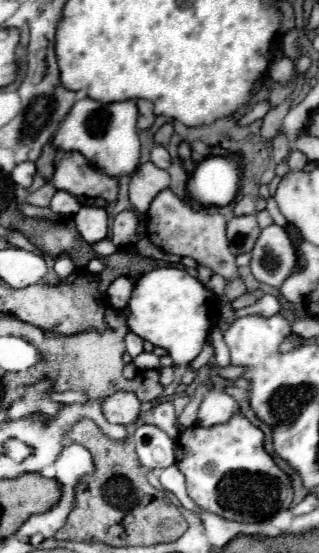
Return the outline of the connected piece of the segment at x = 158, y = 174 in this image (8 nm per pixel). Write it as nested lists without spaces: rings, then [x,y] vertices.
[[[146,162],[146,164],[140,164],[138,170],[134,172],[132,176],[132,182],[130,182],[130,202],[132,202],[132,208],[146,214],[148,212],[148,204],[152,202],[152,198],[168,188],[170,184],[170,176],[166,170],[154,166],[152,162]]]

